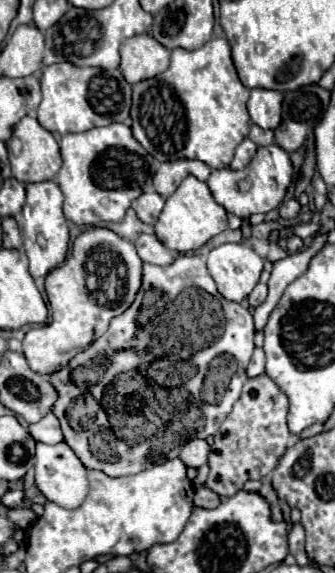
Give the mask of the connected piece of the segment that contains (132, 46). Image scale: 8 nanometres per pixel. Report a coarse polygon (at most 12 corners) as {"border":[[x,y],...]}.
{"border":[[150,34],[120,46],[120,70],[130,84],[162,74],[170,50]]}

